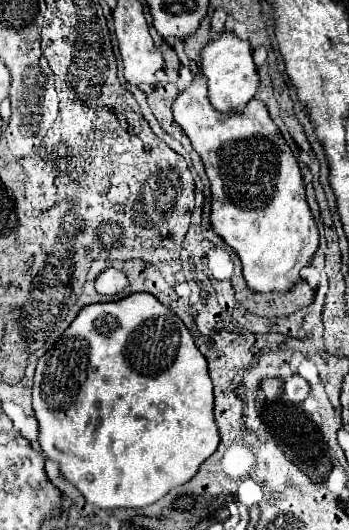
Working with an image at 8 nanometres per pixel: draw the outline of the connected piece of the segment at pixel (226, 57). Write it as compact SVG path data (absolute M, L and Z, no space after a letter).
M232 31L218 33L218 37L202 49L202 73L208 79L210 103L222 113L242 109L248 99L256 95L260 83L260 75L252 59L252 45L244 39L238 39Z

